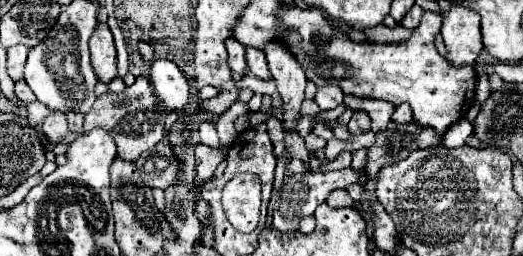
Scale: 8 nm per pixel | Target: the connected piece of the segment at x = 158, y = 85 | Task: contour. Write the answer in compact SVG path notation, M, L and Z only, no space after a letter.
M166 58L152 62L148 78L156 90L156 96L164 102L168 112L180 112L188 104L190 100L188 80L174 62Z

